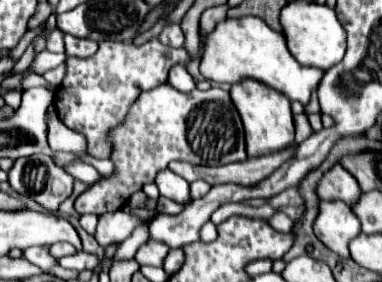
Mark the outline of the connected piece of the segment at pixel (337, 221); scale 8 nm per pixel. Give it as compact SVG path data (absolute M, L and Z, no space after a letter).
M319 201L319 215L313 223L317 239L339 257L349 257L349 241L361 233L361 223L343 201Z

